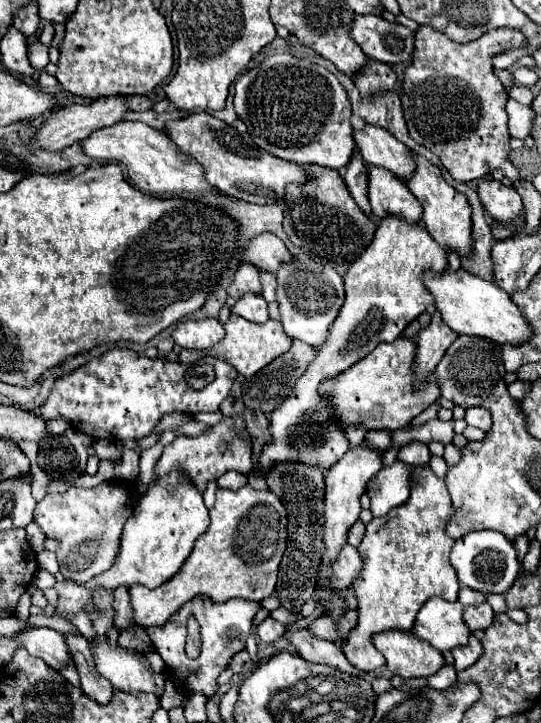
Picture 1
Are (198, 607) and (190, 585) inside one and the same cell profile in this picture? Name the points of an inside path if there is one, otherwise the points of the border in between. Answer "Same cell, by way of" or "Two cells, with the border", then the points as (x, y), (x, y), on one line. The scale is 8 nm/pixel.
Two cells, with the border (172, 616), (176, 614), (178, 609), (182, 608), (182, 605), (187, 604), (188, 601), (196, 597), (209, 599), (212, 603), (225, 602)

